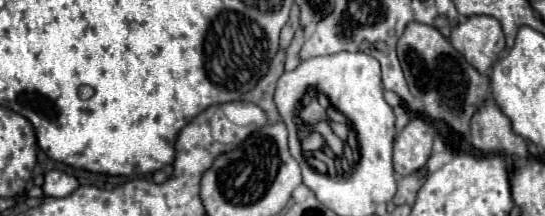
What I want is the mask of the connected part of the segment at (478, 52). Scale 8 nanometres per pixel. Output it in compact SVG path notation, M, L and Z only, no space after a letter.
M491 16L467 18L451 30L449 40L481 74L493 66L505 48L501 24Z

